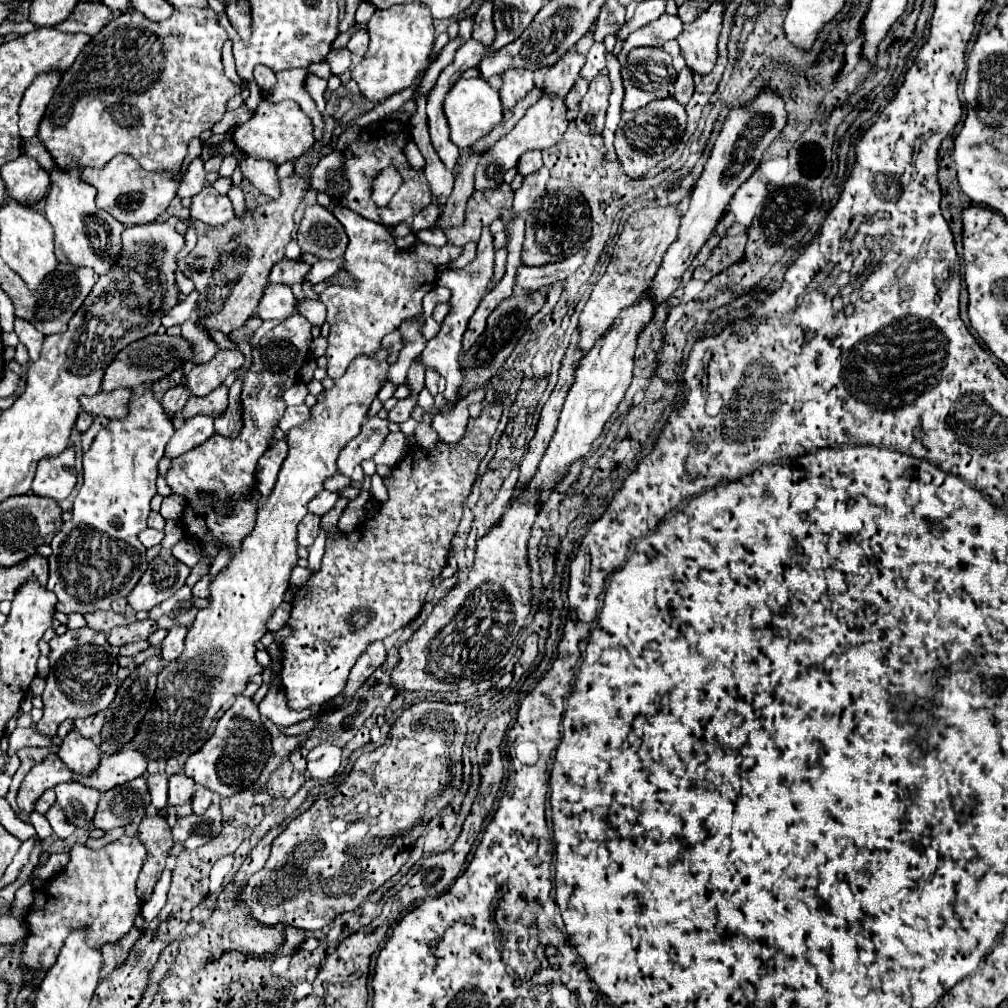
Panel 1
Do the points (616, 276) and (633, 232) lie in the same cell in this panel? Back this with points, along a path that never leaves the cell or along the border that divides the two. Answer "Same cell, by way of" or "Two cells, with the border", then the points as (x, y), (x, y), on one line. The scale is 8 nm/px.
Same cell, by way of (613, 275)

